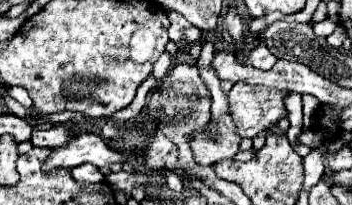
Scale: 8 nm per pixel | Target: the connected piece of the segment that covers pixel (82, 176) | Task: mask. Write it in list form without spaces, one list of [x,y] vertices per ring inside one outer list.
[[[86,162],[86,164],[82,164],[82,166],[76,166],[76,168],[72,170],[72,176],[74,176],[74,180],[76,180],[78,184],[82,184],[82,186],[96,184],[96,182],[102,182],[102,180],[104,180],[100,168],[98,168],[98,166],[90,166],[90,162]]]

